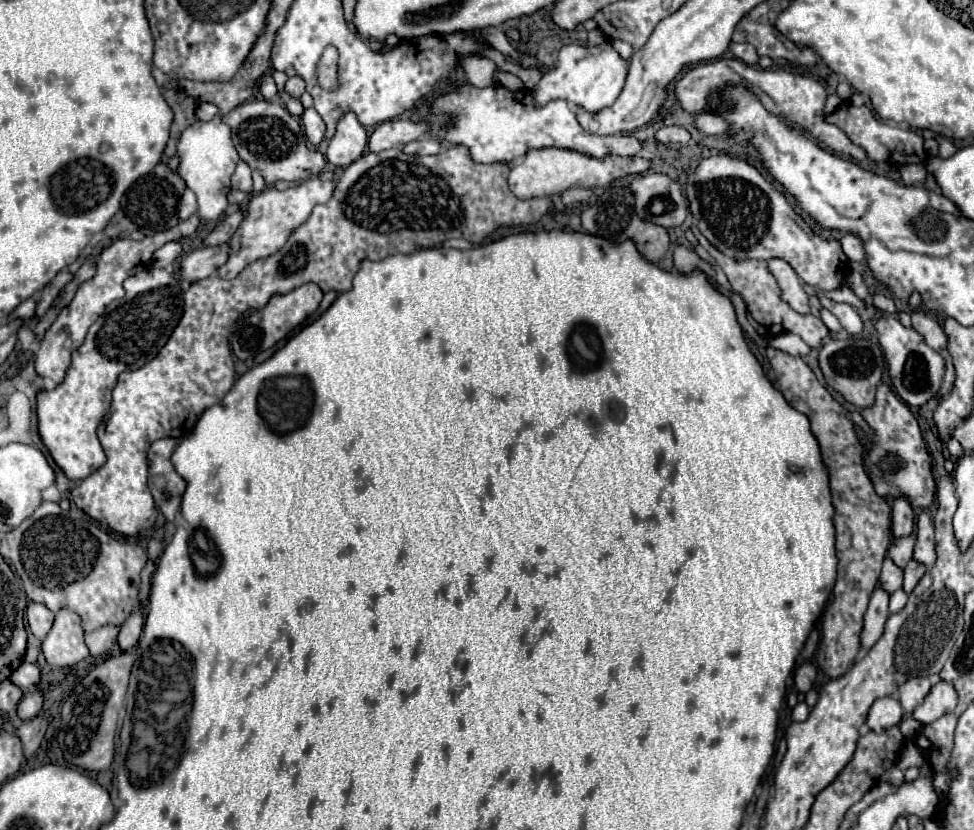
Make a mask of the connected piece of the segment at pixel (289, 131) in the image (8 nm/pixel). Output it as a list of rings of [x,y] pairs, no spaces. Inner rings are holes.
[[[245,101],[229,113],[221,113],[221,119],[231,127],[231,139],[241,161],[251,169],[257,169],[267,187],[277,181],[303,181],[307,177],[315,177],[325,167],[323,153],[309,147],[299,121],[283,107],[281,101]]]

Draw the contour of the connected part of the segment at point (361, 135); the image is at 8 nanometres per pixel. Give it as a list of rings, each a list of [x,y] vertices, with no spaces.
[[[347,113],[345,117],[341,117],[337,133],[329,141],[327,159],[333,165],[347,167],[355,159],[359,159],[365,153],[365,149],[367,149],[367,131],[353,113]]]

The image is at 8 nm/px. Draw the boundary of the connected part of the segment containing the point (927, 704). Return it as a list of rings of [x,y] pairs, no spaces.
[[[939,681],[937,685],[931,687],[929,695],[925,697],[925,701],[913,711],[913,717],[919,723],[933,723],[935,719],[951,713],[957,705],[957,691],[951,683],[947,681]]]

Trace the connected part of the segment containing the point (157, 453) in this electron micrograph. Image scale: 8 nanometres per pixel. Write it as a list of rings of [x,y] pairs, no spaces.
[[[159,439],[151,445],[147,459],[149,459],[149,491],[157,503],[157,507],[163,511],[167,521],[173,521],[179,505],[181,505],[181,495],[185,491],[185,479],[177,475],[173,463],[171,463],[171,453],[179,439]]]

